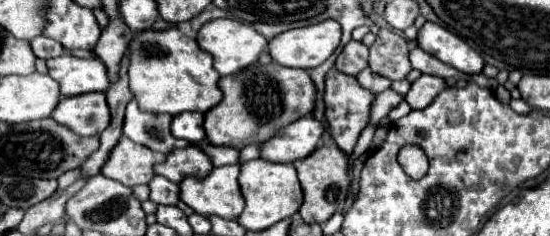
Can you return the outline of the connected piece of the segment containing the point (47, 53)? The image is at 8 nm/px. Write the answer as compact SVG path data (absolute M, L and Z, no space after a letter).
M44 35L34 37L34 39L30 41L30 45L32 45L34 55L40 57L40 59L52 59L52 57L58 57L58 55L66 53L66 49L64 49L58 41L54 41L54 39L50 39L50 37L44 37Z

